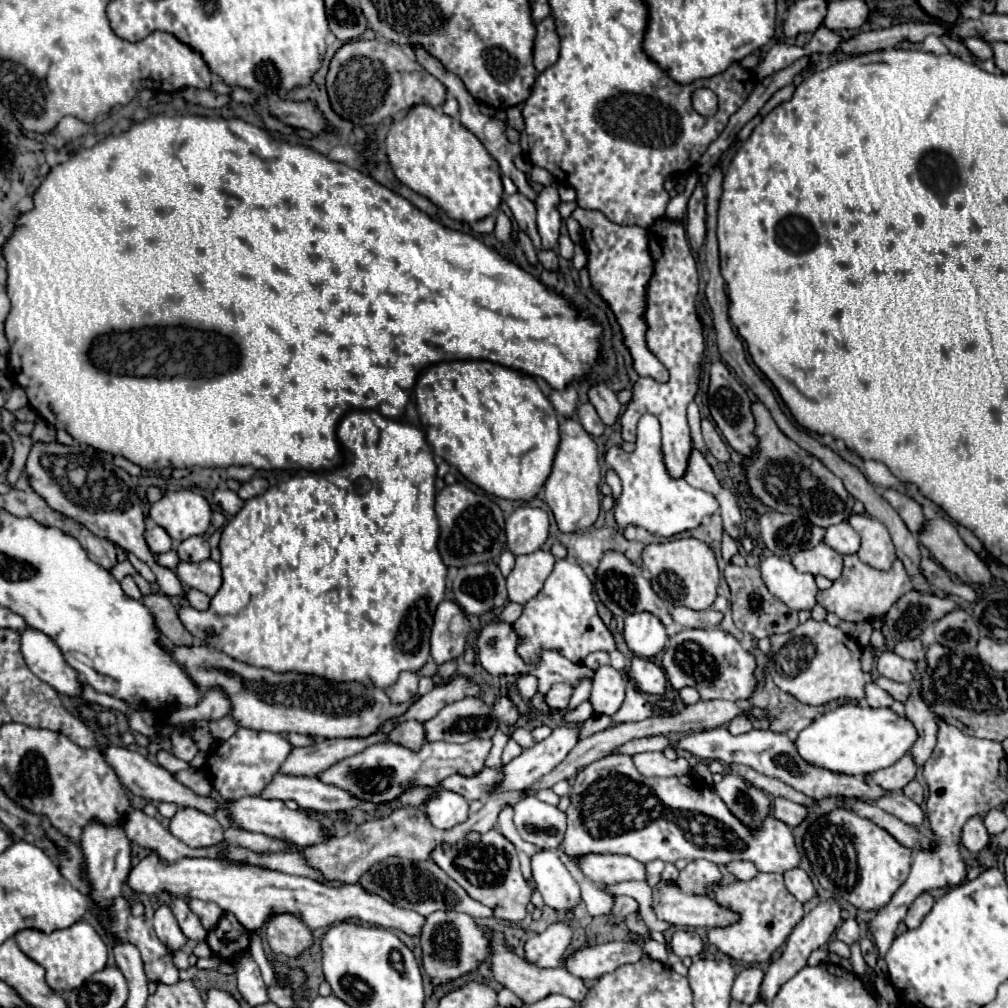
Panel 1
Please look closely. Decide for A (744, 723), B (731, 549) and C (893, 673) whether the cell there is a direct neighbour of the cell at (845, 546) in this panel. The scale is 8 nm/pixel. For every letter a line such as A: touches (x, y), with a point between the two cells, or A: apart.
A: apart
B: apart
C: apart

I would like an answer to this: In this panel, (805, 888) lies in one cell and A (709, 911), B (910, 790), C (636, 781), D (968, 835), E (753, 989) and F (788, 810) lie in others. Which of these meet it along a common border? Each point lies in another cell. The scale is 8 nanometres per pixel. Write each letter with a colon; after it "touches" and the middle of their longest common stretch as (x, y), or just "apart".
A: apart
B: apart
C: touches (790, 869)
D: apart
E: apart
F: apart

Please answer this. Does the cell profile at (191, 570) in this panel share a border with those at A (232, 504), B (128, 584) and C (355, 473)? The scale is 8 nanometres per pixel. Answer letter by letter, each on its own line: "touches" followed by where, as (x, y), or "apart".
A: apart
B: apart
C: touches (221, 580)

